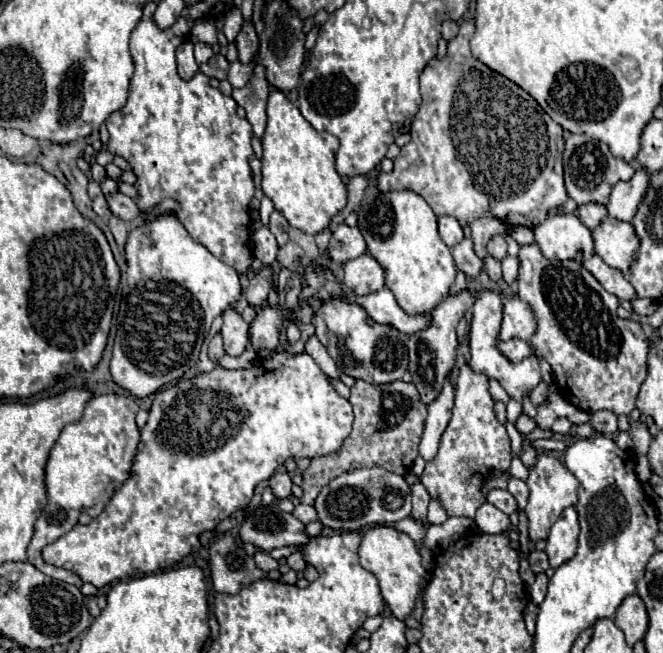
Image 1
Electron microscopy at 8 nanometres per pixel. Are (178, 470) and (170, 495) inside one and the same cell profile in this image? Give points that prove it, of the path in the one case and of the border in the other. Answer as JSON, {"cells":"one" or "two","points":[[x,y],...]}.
{"cells":"one","points":[[175,483]]}

